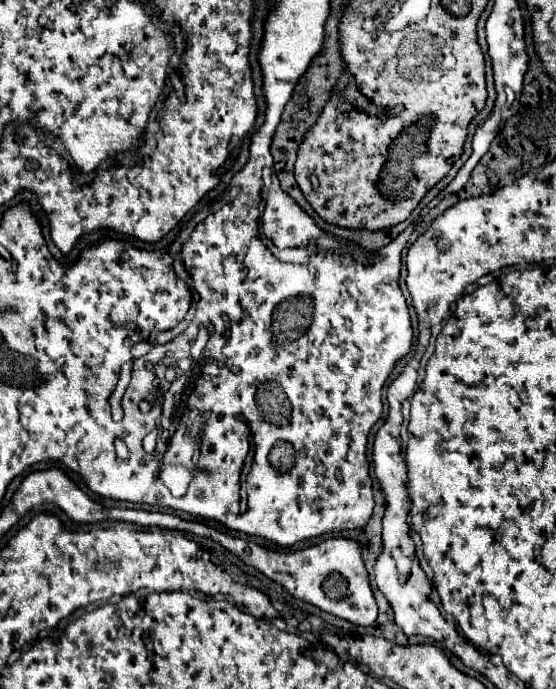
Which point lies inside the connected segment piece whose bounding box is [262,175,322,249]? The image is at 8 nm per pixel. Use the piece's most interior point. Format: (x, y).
(285, 222)

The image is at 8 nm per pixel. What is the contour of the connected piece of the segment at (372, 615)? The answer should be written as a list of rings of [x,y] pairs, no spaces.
[[[346,537],[326,539],[318,545],[294,553],[270,551],[252,543],[252,567],[264,573],[274,583],[282,585],[292,597],[302,599],[326,613],[342,617],[354,625],[372,625],[378,615],[376,599],[370,589],[368,571],[360,557],[360,545]]]

